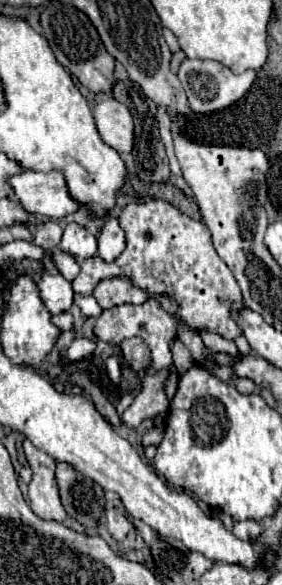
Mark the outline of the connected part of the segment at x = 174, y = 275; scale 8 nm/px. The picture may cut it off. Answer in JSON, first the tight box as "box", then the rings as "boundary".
{"box":[73,199,243,339],"boundary":[[[151,199],[141,205],[127,205],[121,217],[125,217],[125,223],[121,219],[121,225],[125,225],[127,233],[125,251],[113,263],[105,263],[99,257],[85,259],[81,275],[73,281],[75,293],[91,295],[93,287],[101,279],[125,275],[137,287],[151,293],[169,295],[173,301],[177,301],[179,315],[193,329],[205,327],[223,335],[225,339],[235,339],[241,335],[241,329],[231,319],[231,311],[239,311],[243,307],[241,291],[231,269],[217,255],[207,225],[193,221],[161,199]]]}

